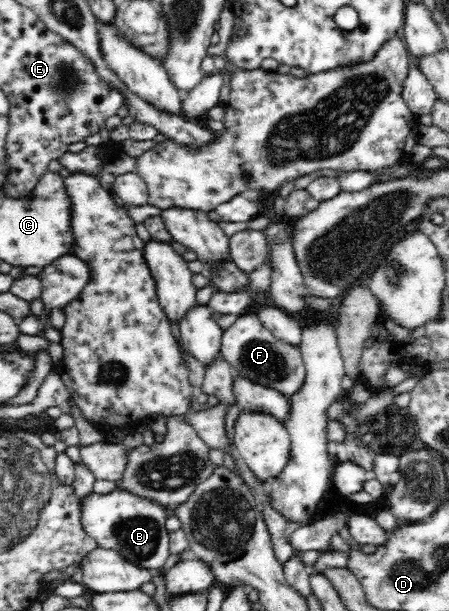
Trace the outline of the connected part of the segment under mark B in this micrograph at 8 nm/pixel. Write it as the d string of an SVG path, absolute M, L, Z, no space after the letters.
M116 488L111 493L89 493L80 504L85 532L99 547L117 550L139 567L162 568L170 555L169 532L165 529L167 513L163 505Z

